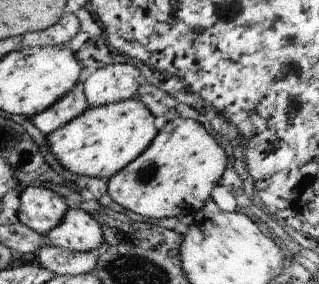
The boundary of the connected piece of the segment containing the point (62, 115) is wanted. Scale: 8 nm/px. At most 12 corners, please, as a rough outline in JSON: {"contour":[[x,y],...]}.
{"contour":[[78,82],[48,110],[30,118],[42,134],[76,120],[90,104]]}

